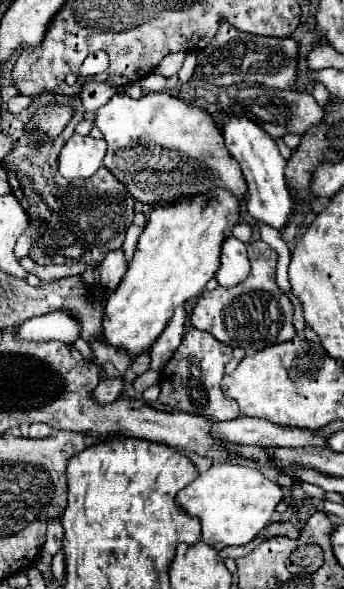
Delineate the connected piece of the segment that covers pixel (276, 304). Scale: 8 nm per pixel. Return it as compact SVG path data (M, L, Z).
M258 240L248 244L248 256L252 264L250 276L234 288L204 290L196 298L190 320L194 328L210 332L216 340L232 348L256 352L280 342L288 342L296 336L296 332L292 326L292 302L276 286L276 250Z

